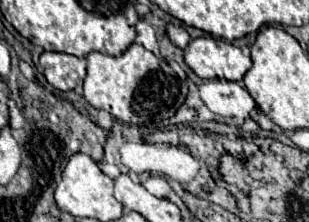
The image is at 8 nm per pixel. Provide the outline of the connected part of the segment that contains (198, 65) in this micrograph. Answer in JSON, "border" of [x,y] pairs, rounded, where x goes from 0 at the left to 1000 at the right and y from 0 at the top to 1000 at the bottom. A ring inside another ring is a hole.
{"border":[[[641,167],[595,221],[602,293],[654,356],[725,347],[738,365],[783,365],[796,320],[816,302],[770,212],[738,185],[699,185],[693,167]]]}

